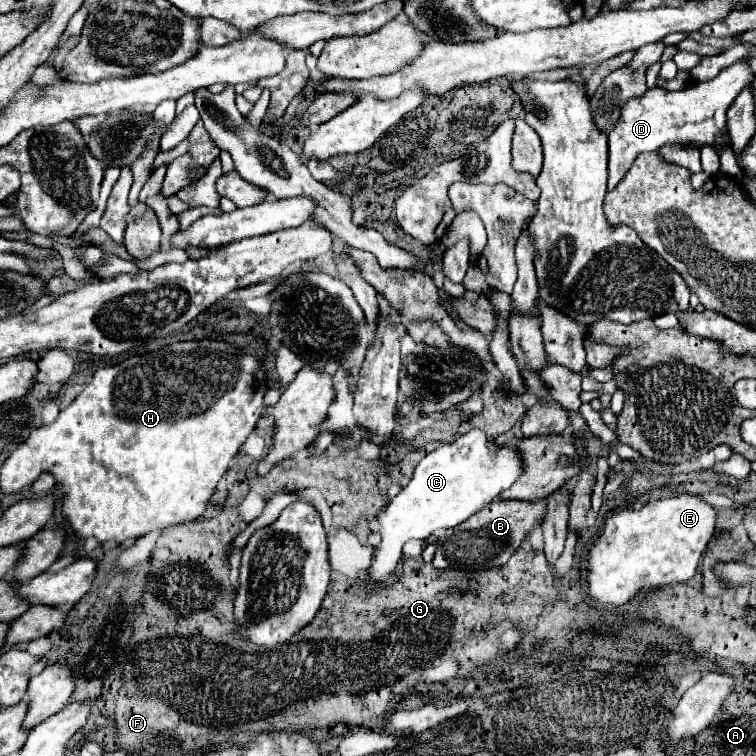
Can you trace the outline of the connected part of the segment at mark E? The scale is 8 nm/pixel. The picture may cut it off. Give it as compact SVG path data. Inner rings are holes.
M671 494L667 498L645 504L641 510L621 510L607 518L607 524L593 544L587 558L587 582L589 596L599 604L621 606L629 602L641 588L659 588L677 582L689 582L699 566L699 560L715 536L715 520L717 514L709 502L693 494Z

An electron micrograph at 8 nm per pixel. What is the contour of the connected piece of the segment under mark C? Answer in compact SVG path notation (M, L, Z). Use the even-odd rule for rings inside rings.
M473 428L453 442L429 452L415 468L411 482L387 504L383 516L377 516L381 528L381 544L375 550L375 562L369 570L373 582L385 582L395 570L403 544L407 540L425 540L435 530L455 528L469 516L497 500L499 494L523 474L523 456L515 446L495 444L483 430Z

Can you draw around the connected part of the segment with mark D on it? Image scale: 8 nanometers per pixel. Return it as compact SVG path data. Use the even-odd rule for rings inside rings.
M745 58L737 64L725 68L717 78L707 82L697 82L695 86L669 92L663 88L647 90L643 98L627 102L623 106L621 122L609 132L609 190L613 190L623 174L631 168L635 158L641 152L655 152L669 142L697 142L697 144L711 144L717 148L721 158L721 170L733 178L741 178L743 172L737 166L733 156L733 146L725 122L725 112L743 90L753 80L753 72L747 68ZM723 136L723 144L717 144L717 138Z

